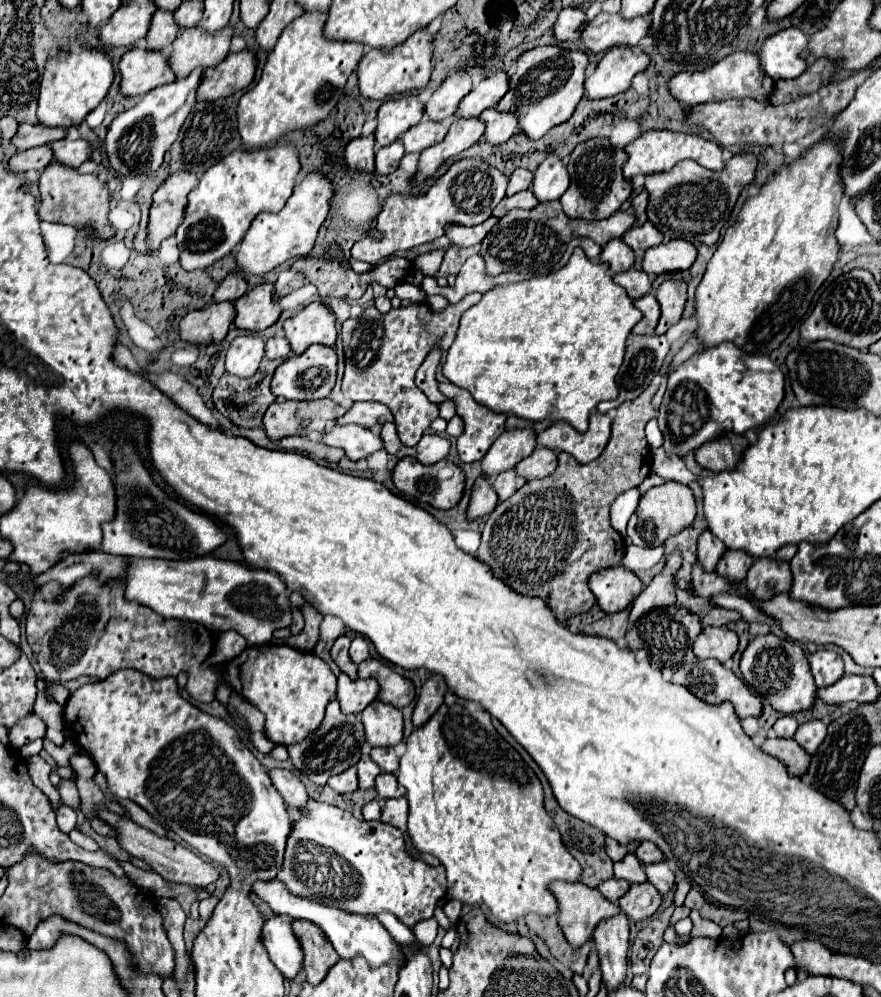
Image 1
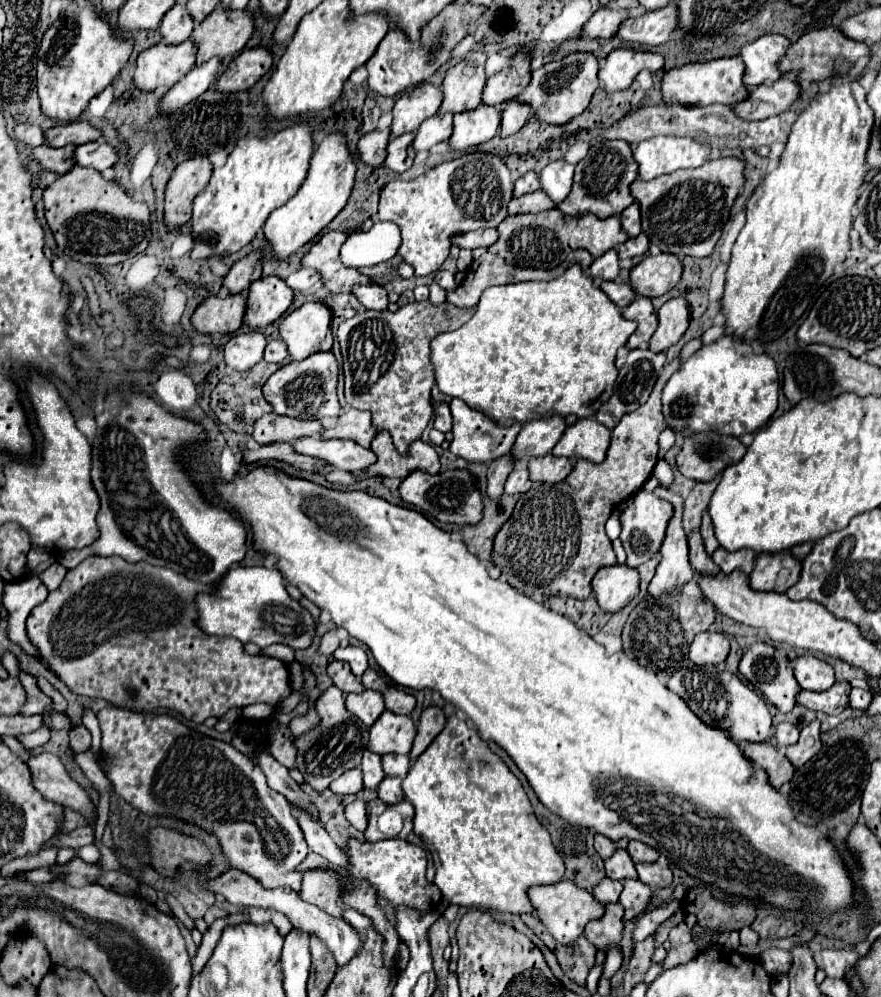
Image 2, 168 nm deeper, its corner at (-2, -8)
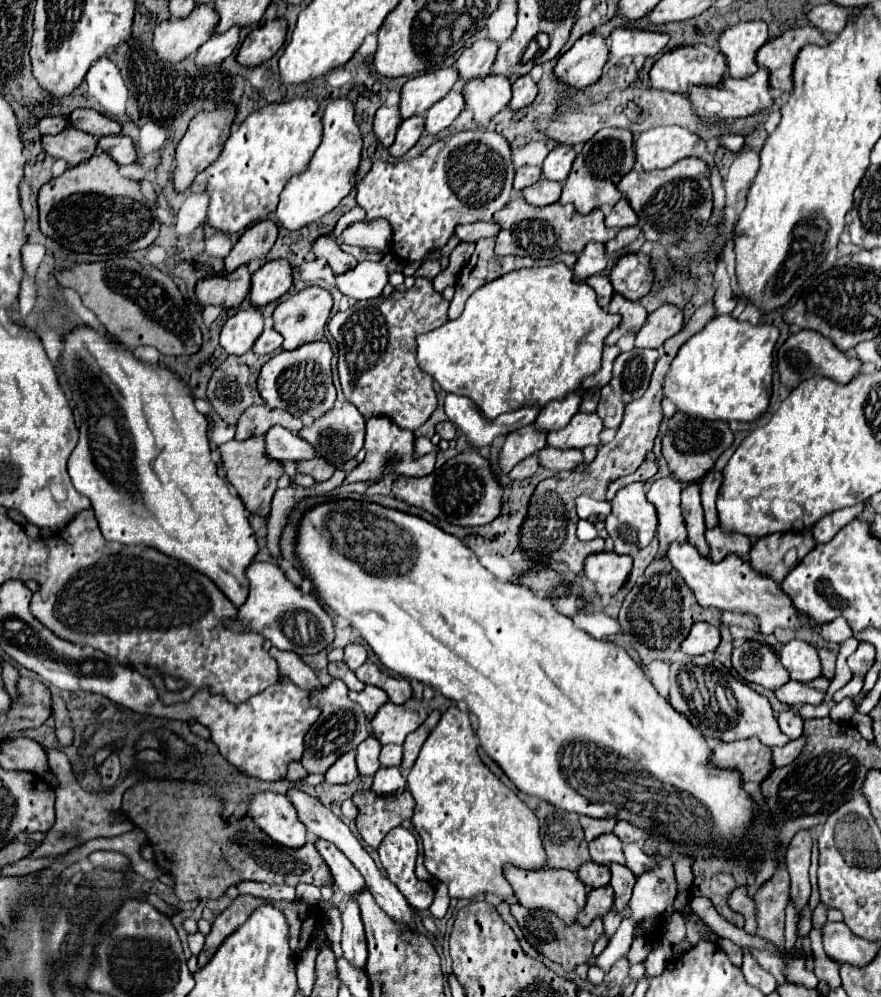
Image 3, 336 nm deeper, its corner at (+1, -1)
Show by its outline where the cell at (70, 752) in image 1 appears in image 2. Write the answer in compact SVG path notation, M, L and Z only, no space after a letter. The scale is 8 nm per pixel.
M41 724L35 732L29 732L29 734L21 734L21 736L17 736L17 740L27 748L27 750L31 750L31 748L37 748L37 746L43 746L45 742L47 742L47 734L45 734L45 726L47 724Z

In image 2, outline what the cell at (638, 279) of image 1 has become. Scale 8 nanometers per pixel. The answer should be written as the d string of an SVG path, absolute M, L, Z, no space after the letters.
M601 282L599 288L607 294L607 298L611 302L615 302L617 308L625 308L631 300L633 300L633 290L629 284L623 284L623 282Z

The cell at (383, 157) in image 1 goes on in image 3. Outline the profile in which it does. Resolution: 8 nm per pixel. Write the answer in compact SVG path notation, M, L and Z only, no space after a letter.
M414 115L410 119L404 119L398 127L398 133L396 133L396 141L390 145L390 155L392 157L402 157L408 149L412 149L418 141L418 137L422 135L424 131L424 117L422 115Z

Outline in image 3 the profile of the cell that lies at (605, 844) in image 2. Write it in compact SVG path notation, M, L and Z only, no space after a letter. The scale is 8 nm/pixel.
M580 817L580 823L584 827L584 833L586 833L586 841L594 841L596 837L604 835L604 833L610 833L616 825L616 819L592 819L592 817Z

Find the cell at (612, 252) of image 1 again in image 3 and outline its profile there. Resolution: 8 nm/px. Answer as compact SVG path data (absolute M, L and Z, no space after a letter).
M588 243L586 249L578 255L576 261L576 279L574 281L584 281L596 273L606 271L606 255L604 255L604 245L602 243Z

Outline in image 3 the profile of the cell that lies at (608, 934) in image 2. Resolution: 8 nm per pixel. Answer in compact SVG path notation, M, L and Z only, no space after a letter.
M600 887L600 889L592 889L588 895L588 903L582 909L582 913L578 913L578 923L582 927L590 925L596 917L604 917L610 909L614 907L614 893L612 887Z

